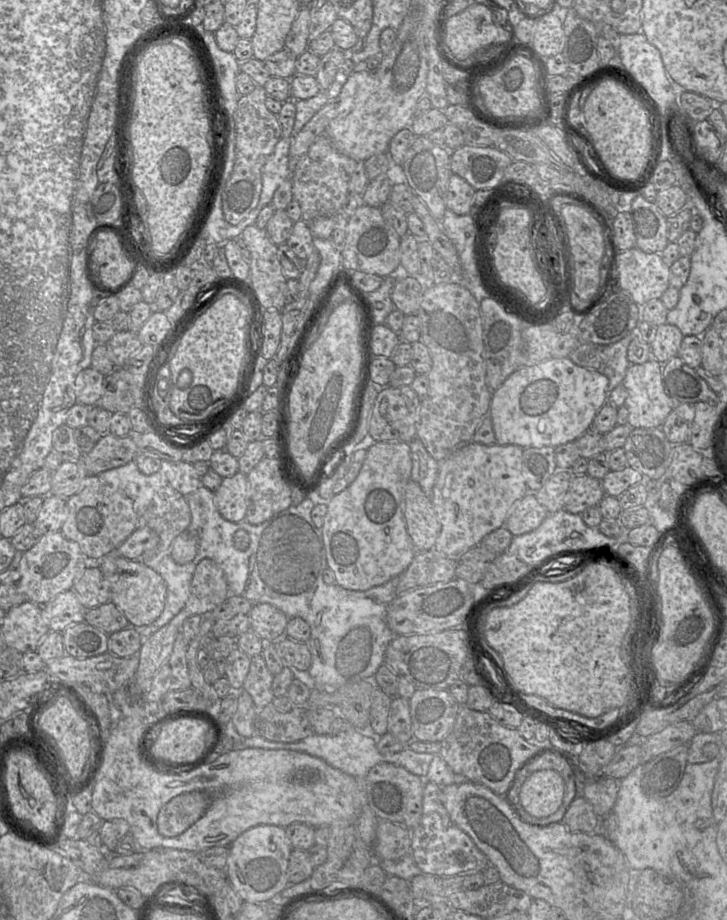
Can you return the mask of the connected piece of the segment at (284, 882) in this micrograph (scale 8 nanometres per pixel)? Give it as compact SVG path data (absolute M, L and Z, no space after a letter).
M276 825L254 826L240 834L228 847L226 878L243 902L268 902L290 884L288 865L293 847L285 828Z

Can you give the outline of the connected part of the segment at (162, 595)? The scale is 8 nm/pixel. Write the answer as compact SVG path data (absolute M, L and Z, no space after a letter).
M117 553L104 556L99 567L108 583L110 601L125 615L130 626L148 626L160 616L166 600L166 584L160 574L139 559L127 559Z

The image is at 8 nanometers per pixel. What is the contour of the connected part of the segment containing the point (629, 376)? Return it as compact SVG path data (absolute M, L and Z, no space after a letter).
M650 358L641 364L630 364L622 385L627 391L624 405L628 409L628 424L632 428L661 427L676 405L665 391L662 380L662 364L655 358Z

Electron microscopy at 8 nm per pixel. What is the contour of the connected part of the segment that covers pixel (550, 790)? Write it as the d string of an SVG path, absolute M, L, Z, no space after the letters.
M555 770L532 771L518 785L520 784L519 802L530 816L546 818L561 806L565 784L562 776Z

